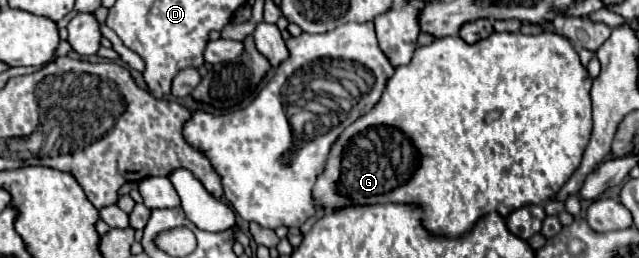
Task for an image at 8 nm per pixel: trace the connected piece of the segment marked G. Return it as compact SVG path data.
M543 31L539 35L523 35L523 33L491 33L491 37L467 45L461 37L441 37L435 39L431 45L417 47L415 55L409 65L397 67L395 75L389 79L387 89L383 97L379 99L379 105L359 117L353 125L349 125L343 131L343 137L333 145L331 157L327 161L327 169L317 177L313 197L315 205L323 205L325 209L339 209L343 205L375 205L375 203L421 203L423 205L423 225L435 233L445 237L459 237L467 229L473 227L473 223L491 213L497 211L501 217L511 215L515 209L521 209L523 205L541 205L547 199L555 197L567 177L579 167L583 149L587 147L589 135L591 135L591 85L593 79L587 71L587 67L581 63L579 53L571 45L571 41L559 33Z

